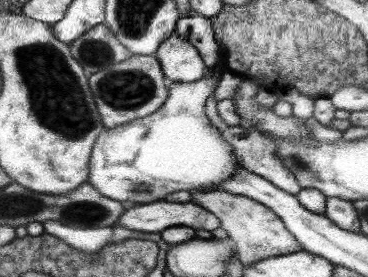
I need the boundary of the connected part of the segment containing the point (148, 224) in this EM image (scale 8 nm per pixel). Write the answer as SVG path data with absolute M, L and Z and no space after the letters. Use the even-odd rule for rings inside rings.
M160 200L136 208L128 206L114 225L143 233L159 233L170 226L184 226L192 227L198 234L202 234L200 230L208 230L207 235L211 235L219 228L219 220L190 201L174 204L174 201Z

